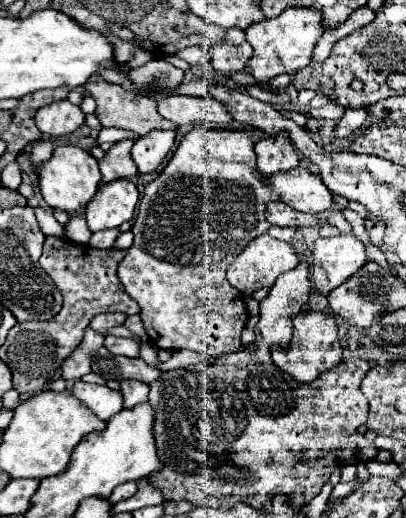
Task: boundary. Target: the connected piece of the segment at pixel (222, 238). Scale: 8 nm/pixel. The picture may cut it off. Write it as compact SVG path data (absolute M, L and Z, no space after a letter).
M196 126L194 130L190 130L178 150L174 152L172 160L166 164L166 168L162 170L162 174L152 180L148 186L146 186L146 192L144 192L144 198L140 200L138 204L138 214L136 214L136 222L132 226L132 232L134 232L134 244L132 248L128 250L128 254L124 256L124 260L120 262L118 266L118 276L120 276L120 282L124 284L124 290L128 294L132 294L132 298L140 304L140 318L146 326L146 334L148 334L148 340L154 348L162 348L162 350L182 350L182 348L188 348L188 350L196 350L196 352L202 352L206 356L222 356L222 354L228 354L228 352L236 352L236 350L242 350L242 344L240 344L240 334L246 326L246 320L248 320L248 310L246 310L246 304L244 300L236 300L240 294L230 286L230 282L226 280L226 270L228 266L232 264L232 258L238 256L254 238L266 234L268 230L268 222L266 222L266 204L270 200L284 200L288 206L292 206L294 210L300 210L300 212L308 212L308 214L318 214L318 212L324 212L332 206L332 192L324 186L324 182L320 180L320 176L314 176L310 174L308 168L296 168L292 172L280 172L276 174L276 180L266 180L268 184L264 184L264 178L258 176L258 170L256 170L256 154L254 154L254 142L250 140L248 132L244 130L204 130L200 126Z

